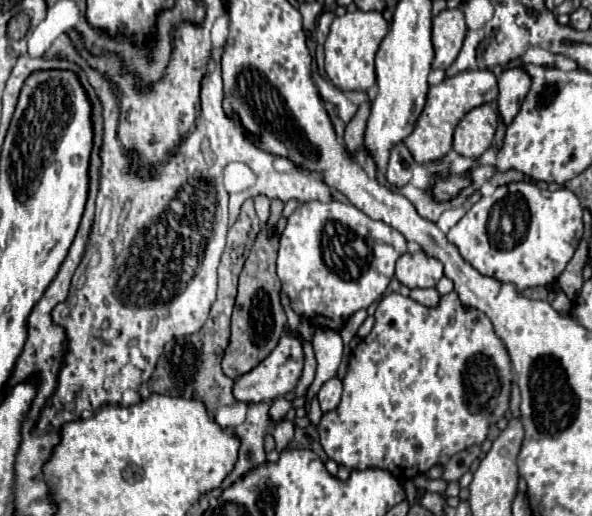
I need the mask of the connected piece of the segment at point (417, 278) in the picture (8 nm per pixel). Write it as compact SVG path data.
M424 250L406 252L396 262L396 278L412 288L434 288L442 278L442 262L428 256Z

